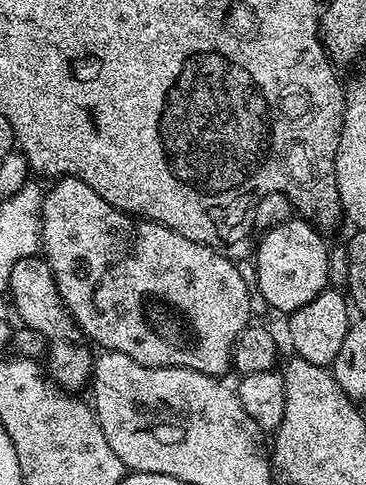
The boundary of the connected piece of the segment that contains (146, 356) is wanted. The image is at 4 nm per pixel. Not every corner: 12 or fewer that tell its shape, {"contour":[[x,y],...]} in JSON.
{"contour":[[61,176],[42,255],[93,345],[223,377],[252,316],[210,244]]}

